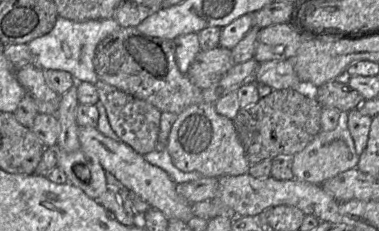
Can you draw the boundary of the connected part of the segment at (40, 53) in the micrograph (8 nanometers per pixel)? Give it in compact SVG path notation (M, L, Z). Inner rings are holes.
M58 16L53 29L27 45L34 63L42 70L60 70L69 72L76 82L95 84L99 79L94 68L94 57L97 45L121 26L114 18L75 22Z

